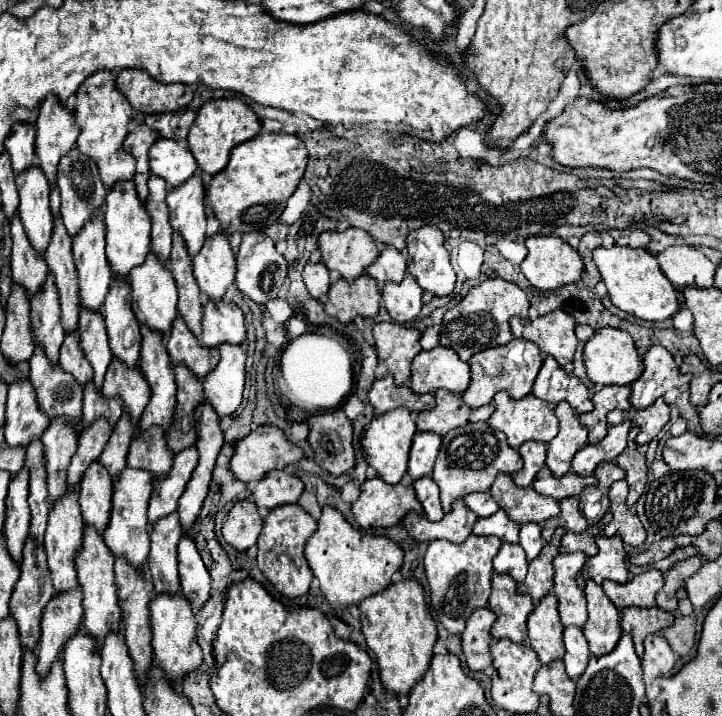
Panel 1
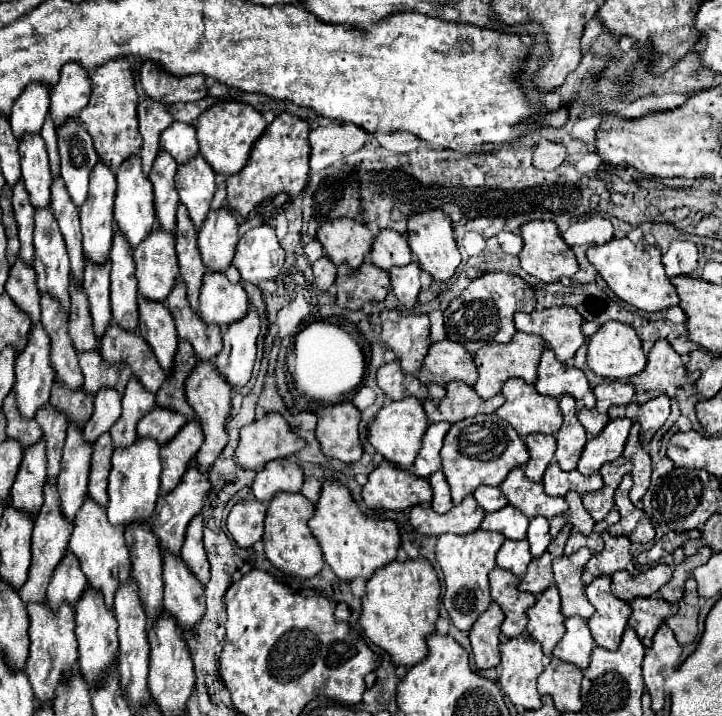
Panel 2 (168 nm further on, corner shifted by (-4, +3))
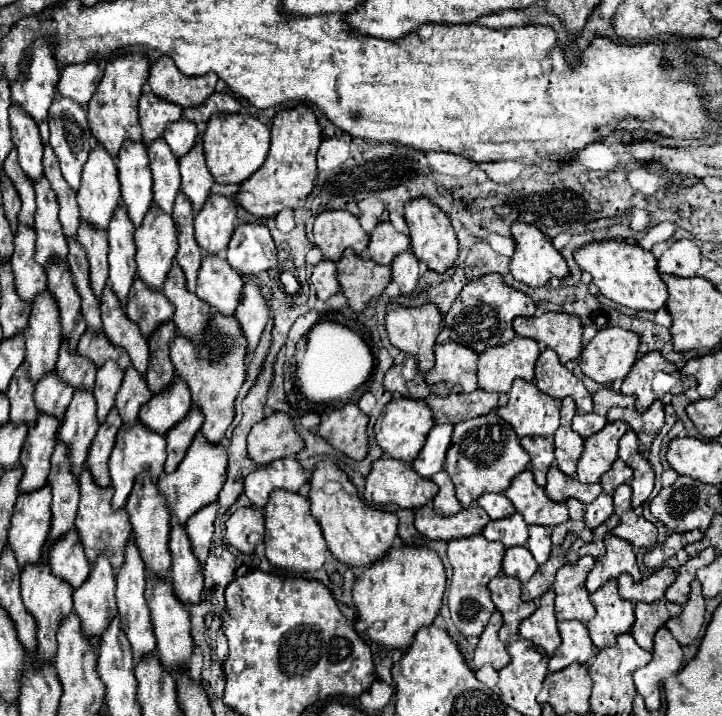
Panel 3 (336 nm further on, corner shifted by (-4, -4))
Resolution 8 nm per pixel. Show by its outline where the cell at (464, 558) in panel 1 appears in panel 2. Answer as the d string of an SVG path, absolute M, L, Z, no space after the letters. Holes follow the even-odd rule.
M478 529L468 535L440 535L436 545L436 561L444 573L446 593L444 593L444 609L448 611L452 623L468 633L474 621L488 609L490 605L490 587L488 573L496 567L496 553L502 547L504 537L496 531Z

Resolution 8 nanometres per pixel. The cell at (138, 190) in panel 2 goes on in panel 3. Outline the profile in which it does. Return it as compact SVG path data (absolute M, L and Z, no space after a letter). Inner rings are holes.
M126 140L118 152L118 178L122 204L134 226L140 226L152 204L152 174L142 142Z

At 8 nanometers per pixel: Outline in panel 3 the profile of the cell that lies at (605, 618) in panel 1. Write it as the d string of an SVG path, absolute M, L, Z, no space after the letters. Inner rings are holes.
M608 580L604 586L592 592L590 600L596 606L596 616L588 622L588 632L594 646L614 646L616 636L630 632L634 624L634 604L620 598L616 580Z

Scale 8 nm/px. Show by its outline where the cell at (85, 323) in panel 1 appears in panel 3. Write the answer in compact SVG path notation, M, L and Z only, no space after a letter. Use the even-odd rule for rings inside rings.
M80 224L76 238L86 248L90 262L90 284L96 296L102 294L102 288L108 280L108 238L106 232L94 232L94 228L86 228Z

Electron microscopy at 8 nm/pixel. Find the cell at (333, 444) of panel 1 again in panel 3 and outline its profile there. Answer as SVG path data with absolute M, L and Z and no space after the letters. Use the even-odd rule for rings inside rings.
M344 404L342 408L328 408L322 412L318 434L346 456L362 460L368 454L366 428L368 416L356 404Z

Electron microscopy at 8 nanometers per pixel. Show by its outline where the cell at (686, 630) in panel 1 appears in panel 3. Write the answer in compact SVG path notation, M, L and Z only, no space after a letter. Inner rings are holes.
M694 580L690 600L686 602L682 614L676 618L670 618L666 622L666 628L672 632L672 636L682 646L690 644L698 636L698 632L704 624L704 610L706 610L706 606L704 606L704 596L702 596L702 586L698 580Z

